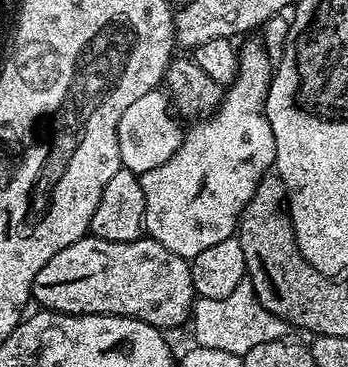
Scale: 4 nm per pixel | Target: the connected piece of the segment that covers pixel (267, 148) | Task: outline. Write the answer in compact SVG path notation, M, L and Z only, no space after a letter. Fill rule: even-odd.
M259 45L242 46L239 54L239 73L226 86L217 108L206 119L199 119L190 130L184 132L183 142L174 155L160 169L154 169L139 177L145 191L145 219L143 228L146 236L152 237L161 247L169 247L177 255L188 259L201 255L201 251L221 243L221 239L236 236L239 217L247 206L257 183L268 176L275 163L273 131L267 122L265 106L267 88L271 86L273 61L262 57Z

